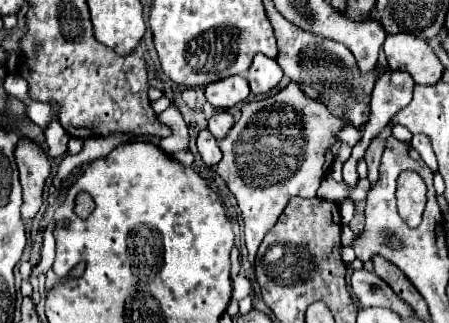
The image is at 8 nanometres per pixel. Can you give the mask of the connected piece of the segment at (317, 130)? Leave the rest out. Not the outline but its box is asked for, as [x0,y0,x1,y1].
[213,81,349,267]

